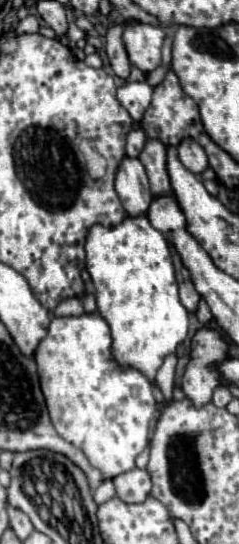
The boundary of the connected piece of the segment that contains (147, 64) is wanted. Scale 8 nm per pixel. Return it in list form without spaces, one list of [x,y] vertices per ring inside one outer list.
[[[129,25],[125,27],[123,41],[129,53],[129,61],[139,67],[143,73],[149,73],[161,65],[161,43],[163,29],[153,25]]]

